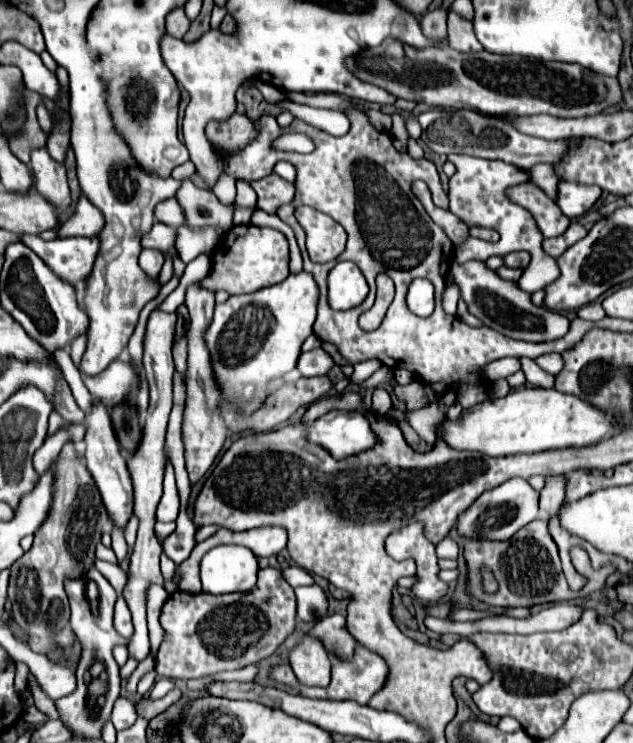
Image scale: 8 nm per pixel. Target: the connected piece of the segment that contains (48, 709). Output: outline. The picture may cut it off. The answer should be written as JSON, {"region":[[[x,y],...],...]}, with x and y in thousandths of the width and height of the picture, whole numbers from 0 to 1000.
{"region":[[[51,907],[44,910],[44,918],[47,918],[47,923],[51,923],[54,950],[57,950],[66,961],[73,961],[79,969],[92,966],[92,958],[88,958],[88,953],[85,953],[85,942],[82,942],[82,939],[76,939],[76,937],[73,937],[60,923],[57,923],[57,918],[54,918],[54,910],[51,910]]]}

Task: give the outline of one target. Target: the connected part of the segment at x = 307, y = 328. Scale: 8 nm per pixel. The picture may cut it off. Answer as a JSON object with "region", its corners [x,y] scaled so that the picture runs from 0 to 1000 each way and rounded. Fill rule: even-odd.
{"region":[[[474,366],[474,369],[458,369],[442,382],[404,390],[398,396],[363,398],[357,406],[341,409],[338,428],[322,447],[322,460],[332,474],[338,511],[354,533],[348,544],[351,552],[360,549],[382,563],[395,563],[408,549],[417,546],[420,536],[427,533],[430,528],[427,517],[445,511],[458,498],[468,495],[474,466],[493,450],[493,439],[499,433],[499,409],[496,409],[499,401],[502,401],[502,385],[496,382],[496,374],[490,374],[487,366]],[[389,517],[401,517],[401,528],[392,536],[385,536]]]}

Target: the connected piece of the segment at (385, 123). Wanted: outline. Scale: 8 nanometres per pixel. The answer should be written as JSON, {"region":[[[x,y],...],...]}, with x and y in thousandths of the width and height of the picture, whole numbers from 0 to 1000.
{"region":[[[585,148],[585,151],[578,151],[578,153],[585,156],[585,164],[588,164],[594,172],[603,172],[603,175],[616,178],[619,162],[616,162],[613,153],[607,153],[607,151],[600,151],[600,148]]]}

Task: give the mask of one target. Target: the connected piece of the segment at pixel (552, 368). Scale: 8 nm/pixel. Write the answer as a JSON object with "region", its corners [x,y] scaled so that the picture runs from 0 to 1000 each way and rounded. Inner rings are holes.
{"region":[[[885,476],[853,479],[847,487],[850,487],[850,493],[853,493],[856,498],[863,498],[863,501],[872,503],[872,506],[882,506],[882,503],[888,501],[888,495],[891,495],[891,482],[888,482]]]}

